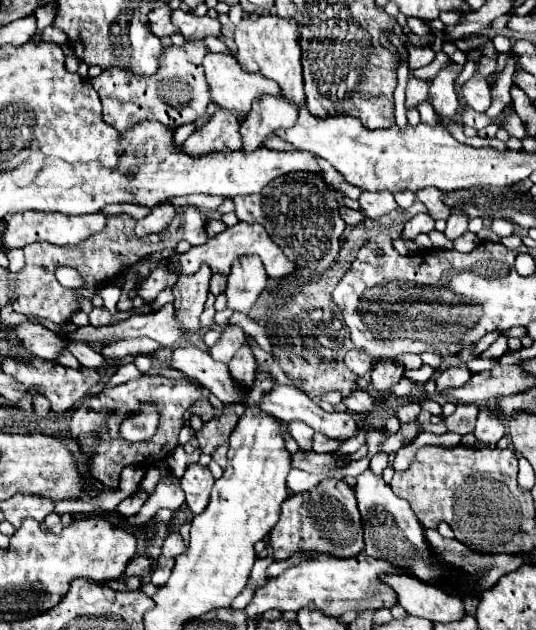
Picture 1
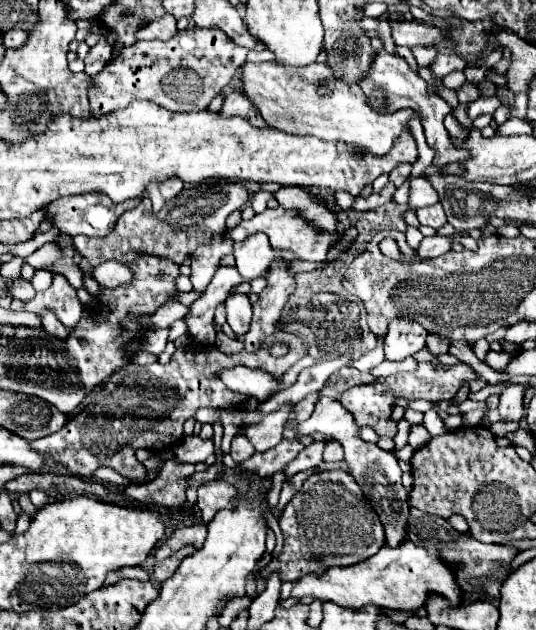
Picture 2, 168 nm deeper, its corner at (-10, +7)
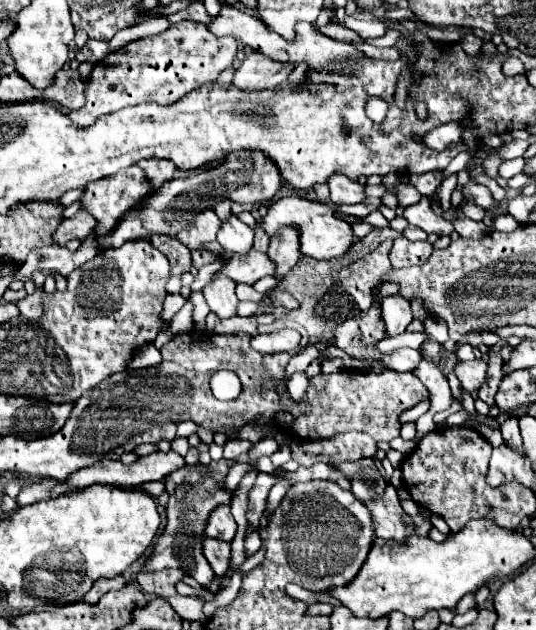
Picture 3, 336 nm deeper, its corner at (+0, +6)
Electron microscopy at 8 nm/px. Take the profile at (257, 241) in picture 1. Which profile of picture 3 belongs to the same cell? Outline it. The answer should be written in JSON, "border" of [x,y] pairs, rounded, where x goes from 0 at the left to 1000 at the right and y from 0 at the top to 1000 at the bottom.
{"border":[[[537,310],[526,313],[519,319],[511,319],[496,338],[496,344],[489,344],[485,351],[489,367],[511,379],[511,373],[519,373],[519,367],[526,360],[549,360],[560,370],[560,402],[582,411],[619,411],[619,408],[634,408],[649,398],[649,392],[660,386],[660,373],[657,373],[657,360],[653,354],[619,344],[619,329],[571,316],[571,313],[556,313],[556,310]]]}

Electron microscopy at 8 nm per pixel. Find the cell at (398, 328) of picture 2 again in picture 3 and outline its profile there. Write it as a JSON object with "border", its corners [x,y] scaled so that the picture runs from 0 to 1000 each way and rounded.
{"border":[[[746,468],[720,471],[713,478],[713,506],[716,506],[720,535],[735,535],[735,532],[754,529],[757,519],[765,516],[765,510],[772,506],[765,481],[757,475],[750,475]]]}

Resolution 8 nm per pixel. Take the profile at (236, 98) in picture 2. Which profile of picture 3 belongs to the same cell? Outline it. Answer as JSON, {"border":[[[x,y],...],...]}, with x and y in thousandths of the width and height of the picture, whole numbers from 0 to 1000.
{"border":[[[466,84],[437,113],[433,135],[459,148],[511,141],[537,122],[537,116],[545,116],[549,106],[549,100],[519,100],[485,84]]]}

